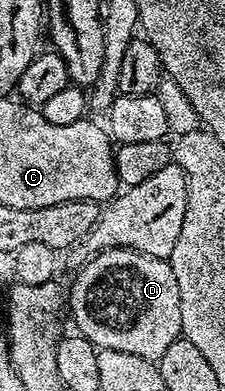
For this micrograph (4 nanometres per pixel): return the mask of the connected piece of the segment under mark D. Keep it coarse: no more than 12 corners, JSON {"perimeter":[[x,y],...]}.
{"perimeter":[[105,248],[68,288],[77,335],[158,361],[182,336],[169,260]]}

